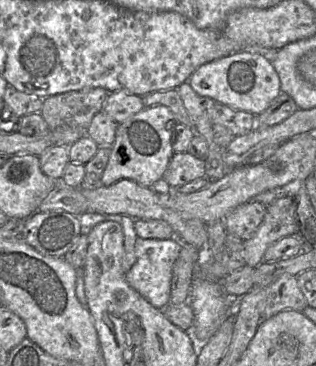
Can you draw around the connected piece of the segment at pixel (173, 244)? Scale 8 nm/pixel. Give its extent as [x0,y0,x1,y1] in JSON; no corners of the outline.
[125,238,182,310]

